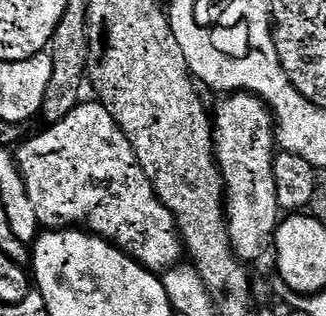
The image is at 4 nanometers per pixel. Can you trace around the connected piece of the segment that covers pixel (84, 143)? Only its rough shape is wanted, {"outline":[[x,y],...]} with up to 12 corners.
{"outline":[[100,101],[16,147],[45,228],[148,270],[183,258],[173,213]]}

